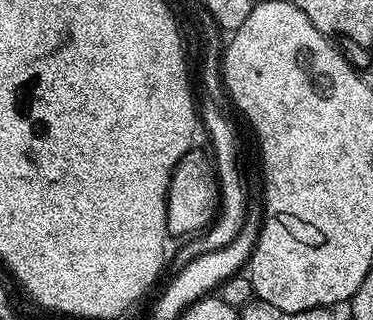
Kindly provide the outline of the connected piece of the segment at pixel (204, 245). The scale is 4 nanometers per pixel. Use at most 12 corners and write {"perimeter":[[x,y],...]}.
{"perimeter":[[218,95],[202,100],[220,208],[200,237],[170,259],[172,271],[223,249],[247,218],[236,124]]}

